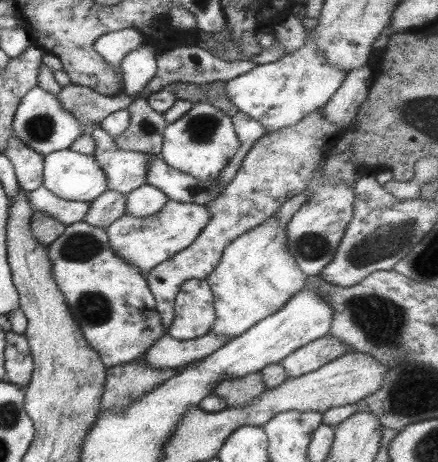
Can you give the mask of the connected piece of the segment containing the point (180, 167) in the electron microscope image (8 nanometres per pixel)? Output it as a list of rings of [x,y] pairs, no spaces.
[[[195,102],[181,118],[165,127],[159,155],[176,171],[205,180],[218,176],[237,147],[238,140],[230,117],[206,102]]]

